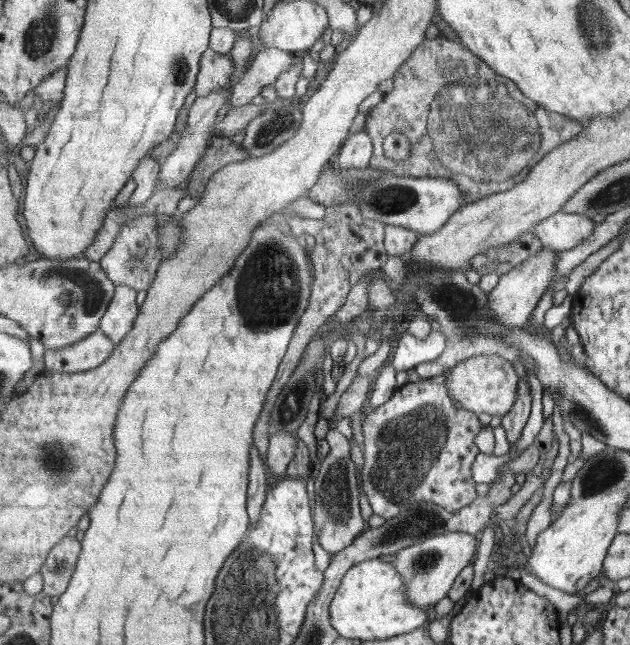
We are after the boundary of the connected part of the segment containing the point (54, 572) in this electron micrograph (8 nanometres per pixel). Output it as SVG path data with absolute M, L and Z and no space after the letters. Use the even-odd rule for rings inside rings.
M65 536L53 547L40 572L45 578L45 591L59 598L70 586L82 555L82 542L76 537Z

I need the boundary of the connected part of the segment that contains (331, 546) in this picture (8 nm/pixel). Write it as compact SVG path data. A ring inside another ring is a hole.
M329 430L326 441L330 452L322 461L318 476L314 484L315 492L315 536L321 547L330 555L337 555L341 550L351 546L355 539L368 524L361 516L359 508L359 490L357 490L357 472L355 462L351 460L351 446L349 438L345 438L337 430Z

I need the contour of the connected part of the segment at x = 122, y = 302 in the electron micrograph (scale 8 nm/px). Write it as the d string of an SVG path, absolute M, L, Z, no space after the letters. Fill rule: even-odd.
M116 285L113 300L103 315L101 330L119 344L133 330L141 308L137 308L137 291L127 285Z

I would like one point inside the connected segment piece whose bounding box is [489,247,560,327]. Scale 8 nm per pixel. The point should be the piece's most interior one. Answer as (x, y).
(513, 301)

